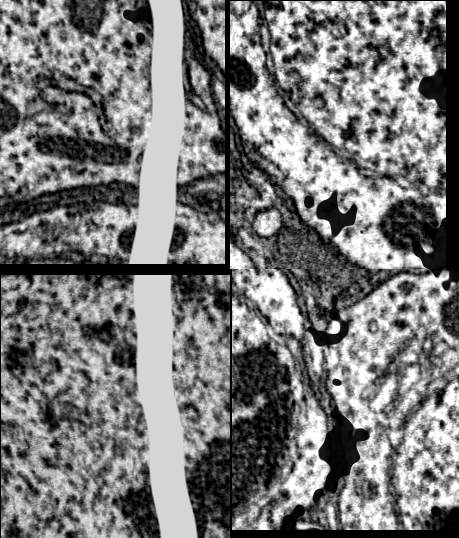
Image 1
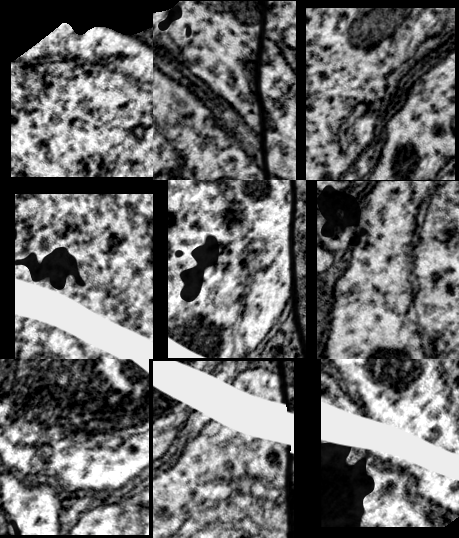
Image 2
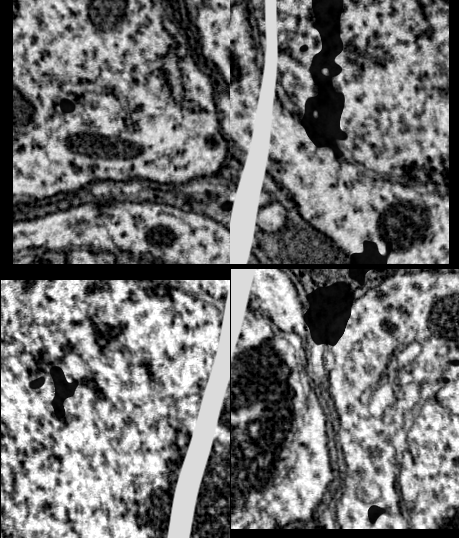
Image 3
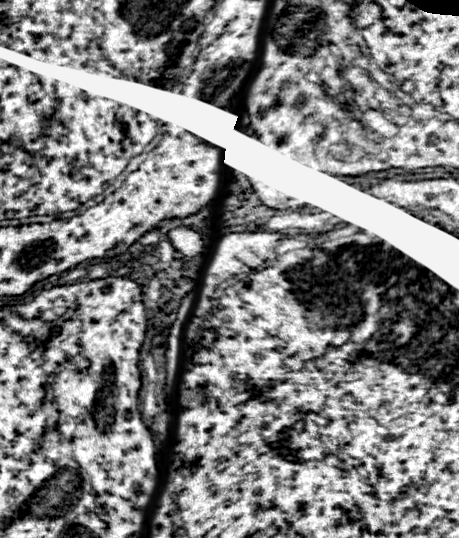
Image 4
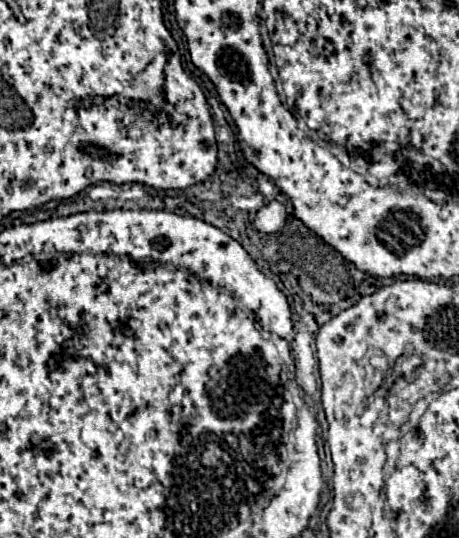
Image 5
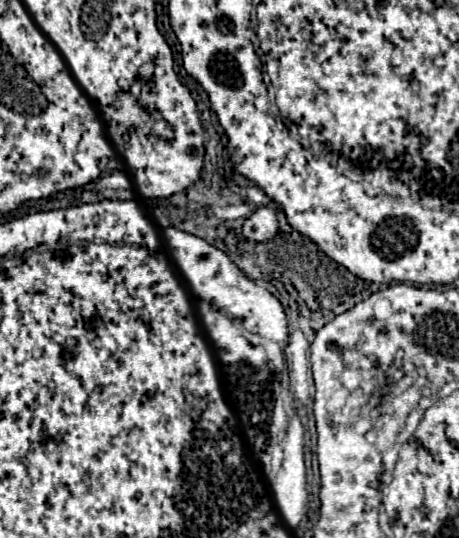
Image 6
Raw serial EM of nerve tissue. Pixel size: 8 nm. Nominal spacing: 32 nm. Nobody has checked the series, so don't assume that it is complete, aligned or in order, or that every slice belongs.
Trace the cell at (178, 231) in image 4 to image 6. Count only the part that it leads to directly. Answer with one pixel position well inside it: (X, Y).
(263, 226)

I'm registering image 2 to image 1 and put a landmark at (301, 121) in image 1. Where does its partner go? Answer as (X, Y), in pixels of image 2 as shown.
(417, 234)

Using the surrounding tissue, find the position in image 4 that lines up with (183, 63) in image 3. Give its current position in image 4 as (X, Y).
(25, 311)

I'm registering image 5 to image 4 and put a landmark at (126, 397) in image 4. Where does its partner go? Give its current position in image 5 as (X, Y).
(104, 172)

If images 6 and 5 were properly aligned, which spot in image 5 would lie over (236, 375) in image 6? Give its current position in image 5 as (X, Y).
(251, 366)

